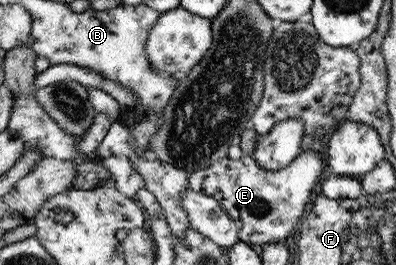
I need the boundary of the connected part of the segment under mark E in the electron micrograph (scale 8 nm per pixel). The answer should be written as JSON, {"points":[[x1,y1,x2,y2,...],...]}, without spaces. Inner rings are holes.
{"points":[[305,144,290,165,280,170,262,168,254,155,245,154,238,160,226,157,206,169,192,172,188,185,196,193,204,193,218,201,220,208,235,221,241,241,262,246,284,239,296,227,324,169,326,163,322,155,314,151,312,145]]}

